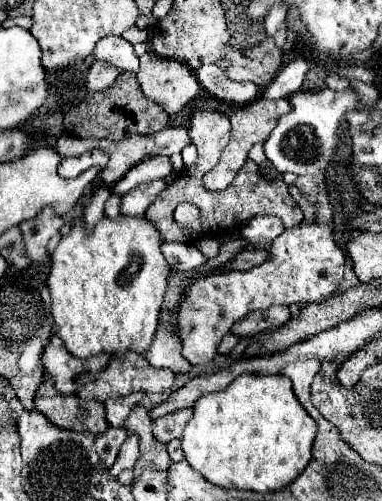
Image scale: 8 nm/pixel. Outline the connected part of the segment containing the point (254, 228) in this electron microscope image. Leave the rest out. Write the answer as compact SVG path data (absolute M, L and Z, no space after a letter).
M257 215L245 223L241 237L245 241L251 241L251 243L273 241L283 231L285 231L285 227L283 227L281 219L277 219L275 215Z

